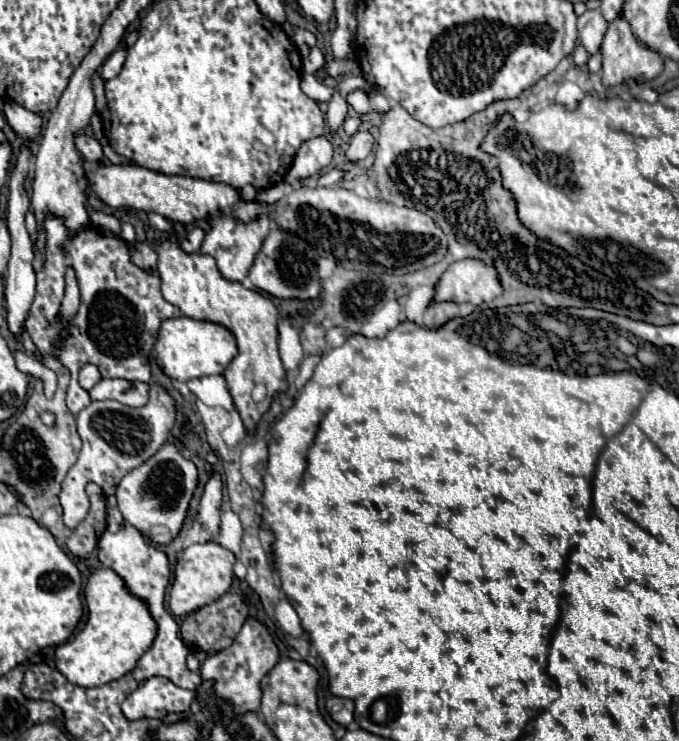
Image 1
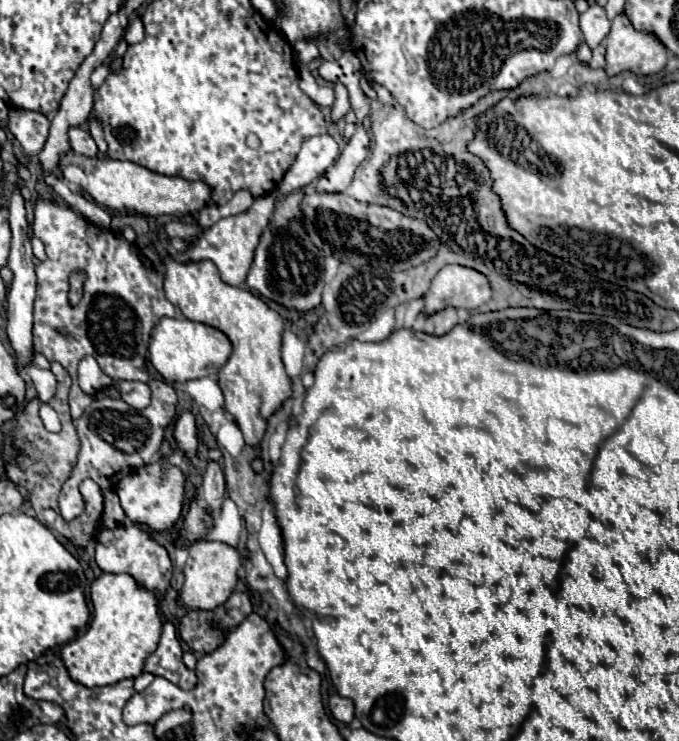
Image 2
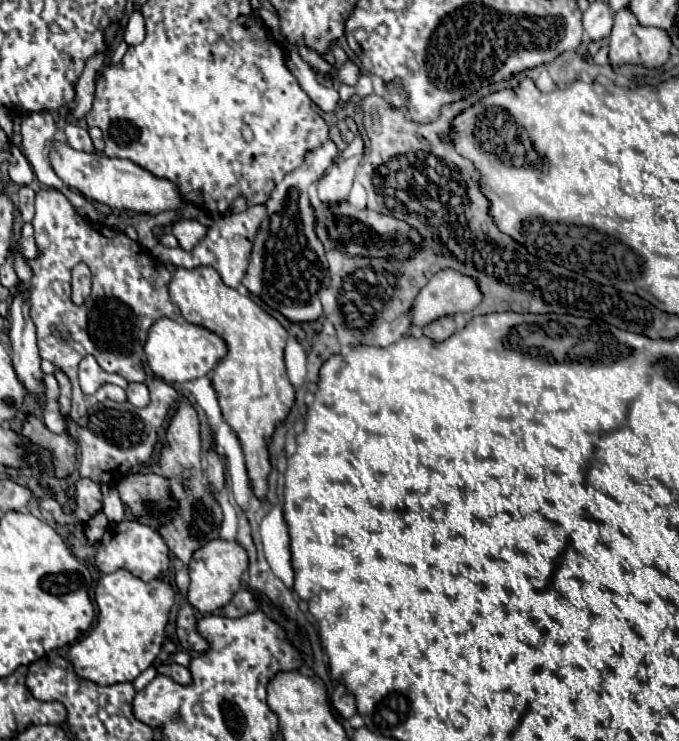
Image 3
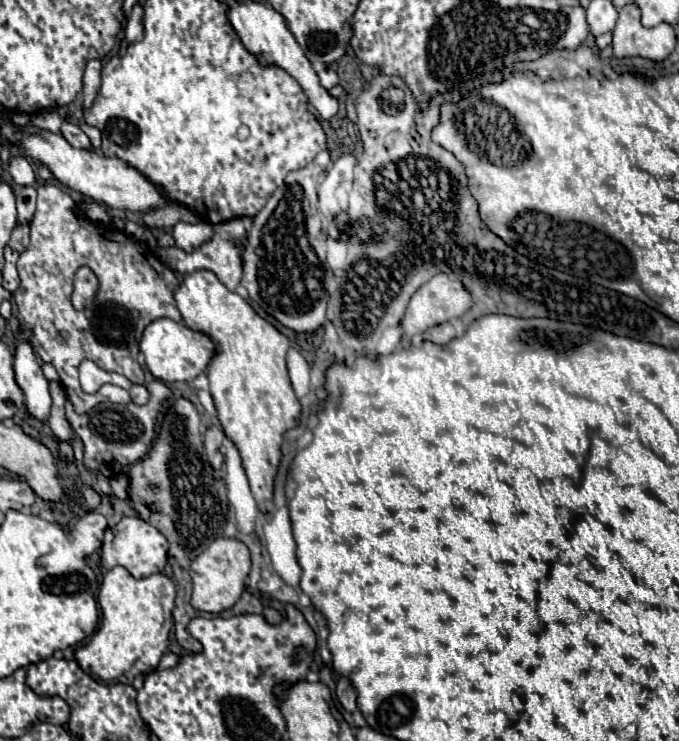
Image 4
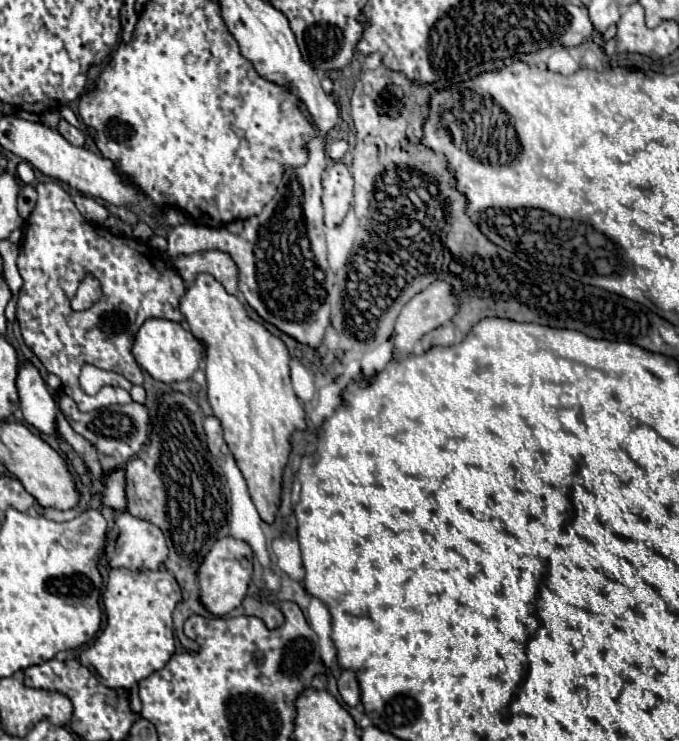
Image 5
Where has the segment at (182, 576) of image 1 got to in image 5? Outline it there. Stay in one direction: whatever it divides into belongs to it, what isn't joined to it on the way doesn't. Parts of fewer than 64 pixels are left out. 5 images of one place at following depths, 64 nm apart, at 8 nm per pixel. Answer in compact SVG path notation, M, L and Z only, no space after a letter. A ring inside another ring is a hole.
M226 536L212 546L208 556L204 558L204 564L200 566L200 598L204 600L204 606L212 614L224 616L242 604L252 582L252 564L254 564L252 548L242 540Z

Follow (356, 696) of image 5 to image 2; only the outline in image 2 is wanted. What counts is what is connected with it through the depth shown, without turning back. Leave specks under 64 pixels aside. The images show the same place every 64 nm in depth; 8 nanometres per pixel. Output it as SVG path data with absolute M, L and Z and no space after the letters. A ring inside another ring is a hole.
M332 694L328 700L328 708L336 720L352 720L354 718L354 702L350 698Z

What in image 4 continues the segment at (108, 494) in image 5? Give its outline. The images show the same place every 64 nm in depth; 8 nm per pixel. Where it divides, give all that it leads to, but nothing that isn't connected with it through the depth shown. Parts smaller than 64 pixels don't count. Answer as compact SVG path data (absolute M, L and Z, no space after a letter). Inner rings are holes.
M118 474L114 478L110 478L110 484L112 484L112 494L114 498L120 498L124 500L128 494L126 494L126 488L128 488L128 480L124 474Z

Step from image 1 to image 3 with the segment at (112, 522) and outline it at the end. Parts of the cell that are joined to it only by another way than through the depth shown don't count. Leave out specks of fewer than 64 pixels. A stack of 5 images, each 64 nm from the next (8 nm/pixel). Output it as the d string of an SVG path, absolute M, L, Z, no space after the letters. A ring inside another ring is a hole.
M100 484L102 496L104 496L104 508L102 512L108 516L112 522L120 522L124 518L124 506L118 496L118 490L112 484Z

